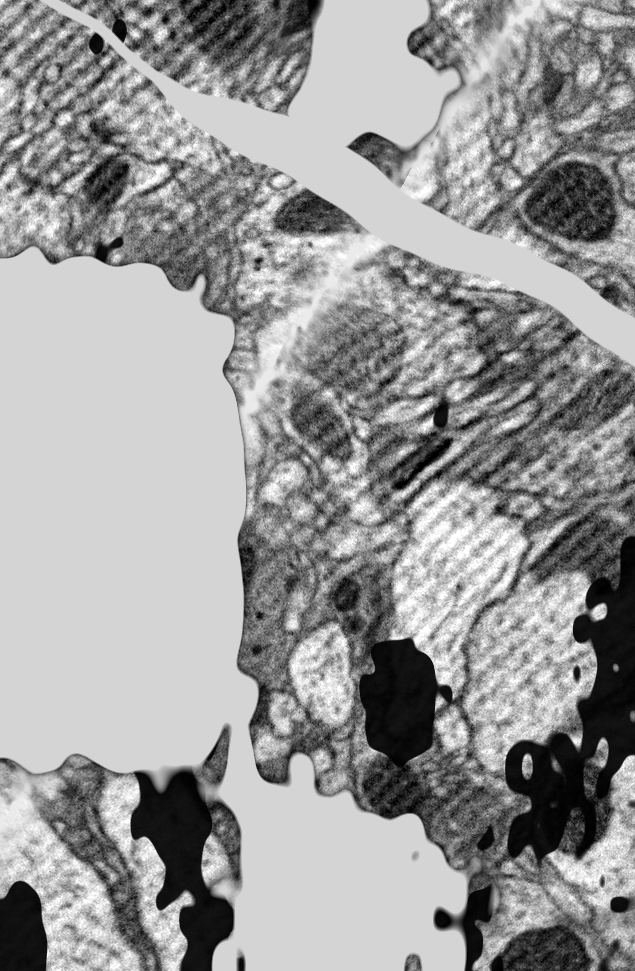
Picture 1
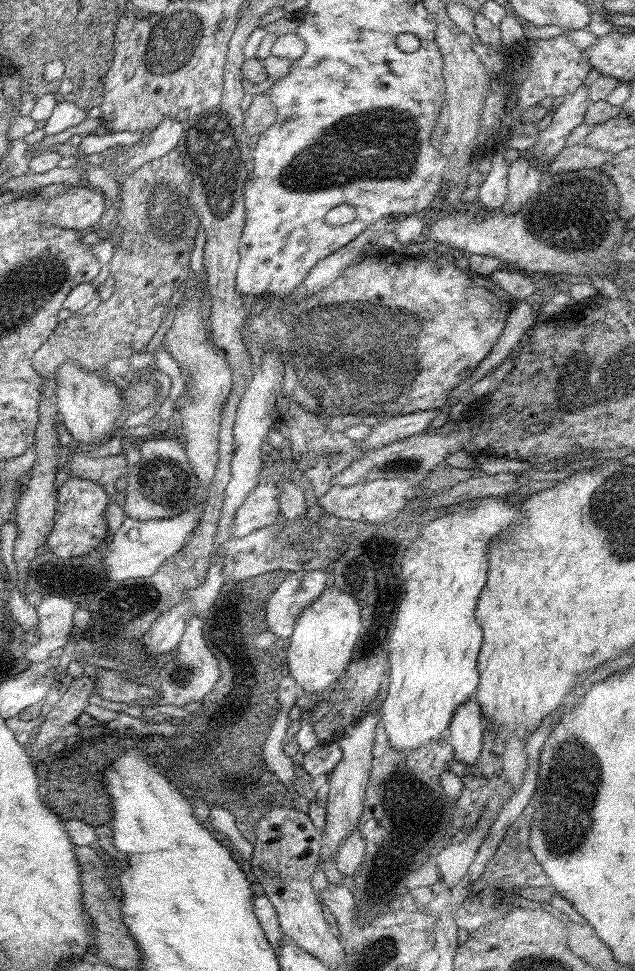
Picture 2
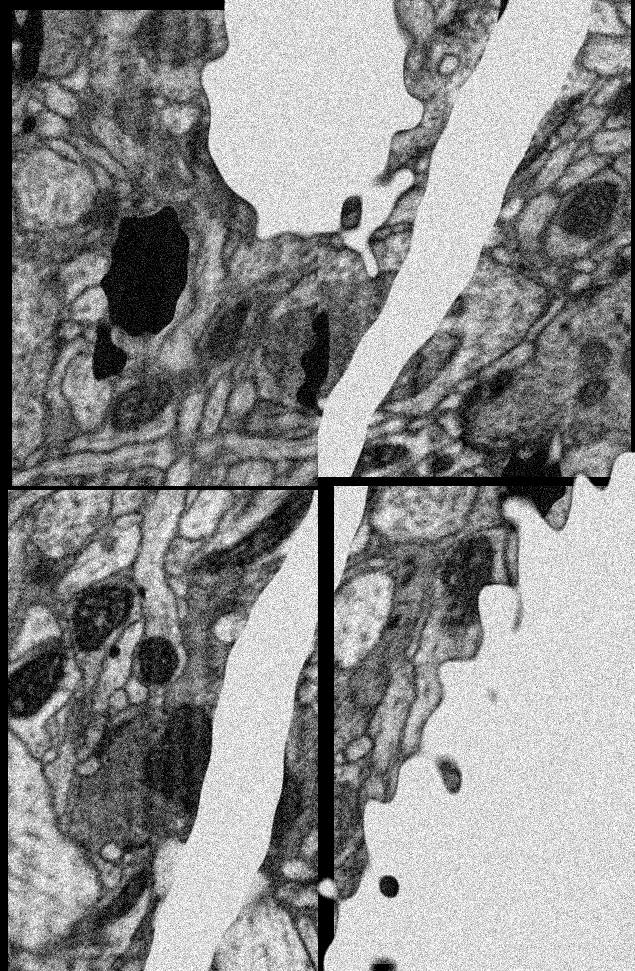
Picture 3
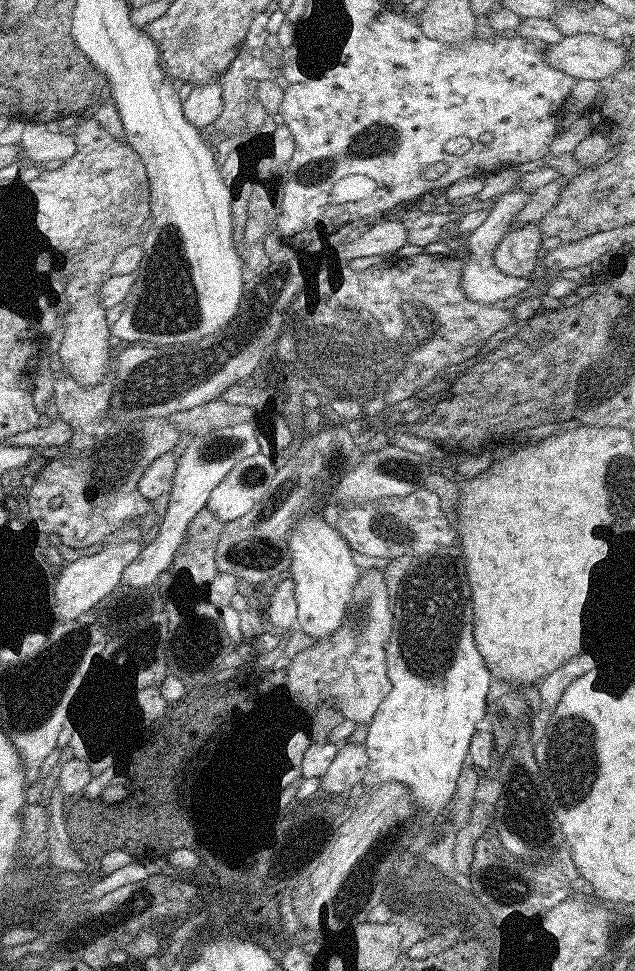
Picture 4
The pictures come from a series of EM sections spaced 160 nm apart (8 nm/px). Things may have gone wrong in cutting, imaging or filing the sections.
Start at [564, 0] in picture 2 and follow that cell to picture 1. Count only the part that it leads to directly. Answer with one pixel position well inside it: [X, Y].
[563, 2]

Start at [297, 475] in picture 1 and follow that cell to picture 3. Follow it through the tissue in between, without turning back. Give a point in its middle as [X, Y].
[200, 522]

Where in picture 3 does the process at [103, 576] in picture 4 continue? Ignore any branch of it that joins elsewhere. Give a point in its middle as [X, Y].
[121, 546]

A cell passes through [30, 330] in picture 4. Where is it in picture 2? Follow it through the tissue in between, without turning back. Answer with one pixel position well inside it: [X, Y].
[3, 280]

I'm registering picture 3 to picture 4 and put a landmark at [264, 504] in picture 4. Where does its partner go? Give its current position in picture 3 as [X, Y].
[215, 526]

